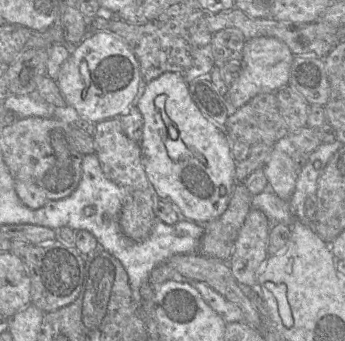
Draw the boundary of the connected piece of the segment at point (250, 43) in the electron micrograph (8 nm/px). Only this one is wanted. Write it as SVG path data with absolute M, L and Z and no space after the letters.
M265 36L246 40L243 48L240 75L224 95L228 115L234 114L237 109L244 106L258 94L276 93L288 86L293 60L294 55L288 46L275 37Z

